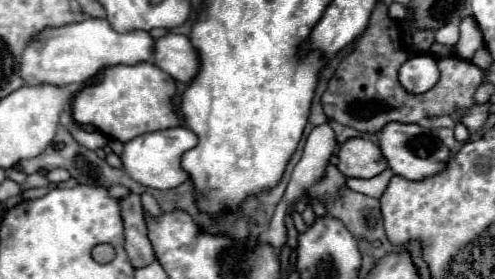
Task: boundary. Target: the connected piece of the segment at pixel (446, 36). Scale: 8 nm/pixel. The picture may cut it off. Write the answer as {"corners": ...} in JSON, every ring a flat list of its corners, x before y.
{"corners":[[449,23,449,25,441,27,439,31,435,31,435,41,443,43,443,45,457,45,457,41,459,41,457,23]]}

